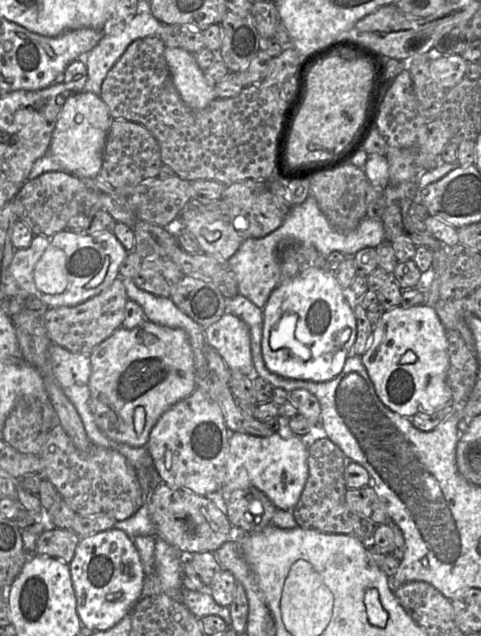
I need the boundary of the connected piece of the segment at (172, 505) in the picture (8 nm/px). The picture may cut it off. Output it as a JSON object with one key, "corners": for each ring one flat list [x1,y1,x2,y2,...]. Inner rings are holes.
{"corners":[[164,483,157,484,149,499,151,519,157,537,178,548,183,554,215,552,232,539,233,527,226,514,205,496,184,489,171,489]]}

